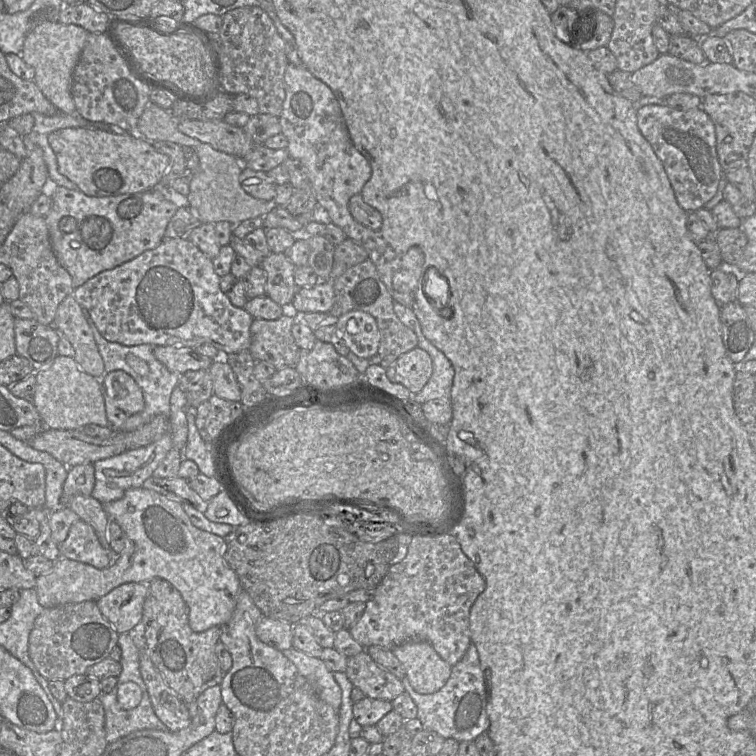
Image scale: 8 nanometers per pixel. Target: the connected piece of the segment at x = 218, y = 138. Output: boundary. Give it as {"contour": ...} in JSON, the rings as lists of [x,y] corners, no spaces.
{"contour":[[[177,119],[177,127],[183,134],[203,143],[207,143],[215,150],[222,151],[235,157],[245,157],[255,145],[250,136],[244,131],[243,127],[230,125],[224,120],[200,121]]]}

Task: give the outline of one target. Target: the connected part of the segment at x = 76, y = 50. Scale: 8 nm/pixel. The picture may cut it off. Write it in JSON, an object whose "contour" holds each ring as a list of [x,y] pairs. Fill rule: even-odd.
{"contour":[[[42,20],[25,37],[21,57],[35,72],[34,82],[58,112],[77,114],[71,94],[72,75],[89,32],[75,24]]]}

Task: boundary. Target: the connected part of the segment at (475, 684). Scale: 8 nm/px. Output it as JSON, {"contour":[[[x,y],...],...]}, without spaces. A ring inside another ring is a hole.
{"contour":[[[471,643],[463,658],[454,666],[447,683],[437,692],[420,694],[416,692],[407,677],[401,680],[405,691],[417,707],[417,718],[423,730],[434,731],[445,739],[474,741],[482,733],[487,733],[490,720],[487,715],[487,690],[476,646]]]}

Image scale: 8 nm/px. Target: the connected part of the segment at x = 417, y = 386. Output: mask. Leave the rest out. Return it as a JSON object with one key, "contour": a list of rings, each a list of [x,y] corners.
{"contour":[[[416,347],[401,355],[387,369],[388,379],[417,394],[429,381],[433,372],[430,355],[420,347]]]}

